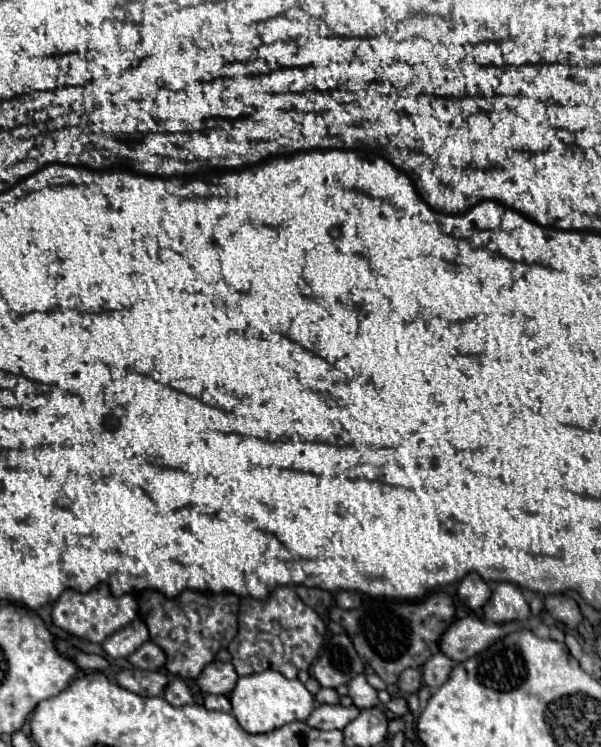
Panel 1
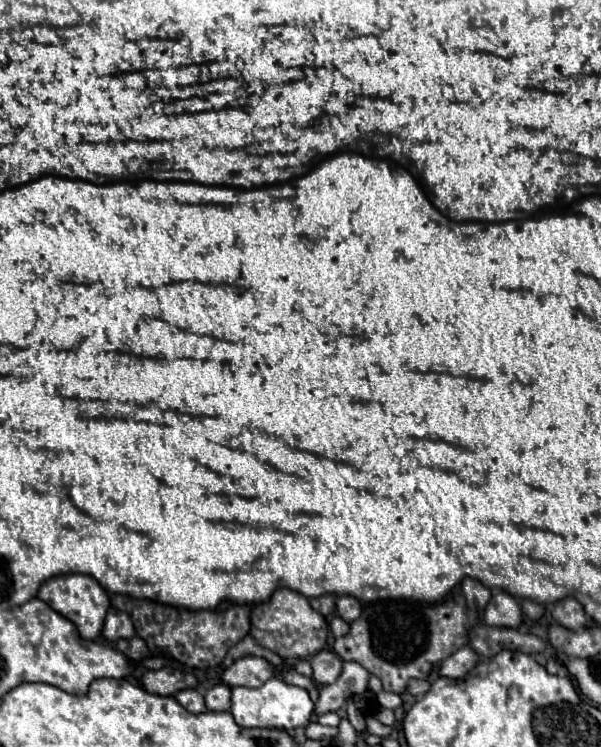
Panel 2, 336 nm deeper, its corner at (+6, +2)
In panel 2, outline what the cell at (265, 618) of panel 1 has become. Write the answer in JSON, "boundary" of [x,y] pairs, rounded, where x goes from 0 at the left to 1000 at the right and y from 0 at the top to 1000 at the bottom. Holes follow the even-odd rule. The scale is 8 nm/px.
{"boundary":[[[481,787],[458,790],[458,795],[451,798],[448,806],[428,809],[424,817],[418,819],[421,857],[451,873],[461,873],[474,884],[517,881],[541,865],[544,849],[547,849],[547,838],[544,838],[541,827],[514,811],[507,798],[501,798],[498,793],[488,793]]]}

